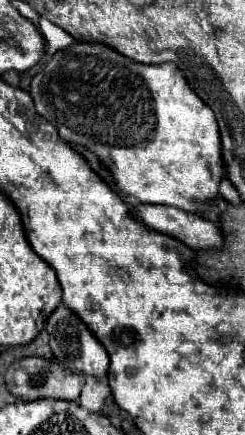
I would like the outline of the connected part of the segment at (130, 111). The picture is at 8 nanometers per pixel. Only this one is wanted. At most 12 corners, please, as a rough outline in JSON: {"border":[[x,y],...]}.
{"border":[[75,41],[35,111],[95,153],[133,219],[221,245],[193,215],[225,175],[177,65]]}

